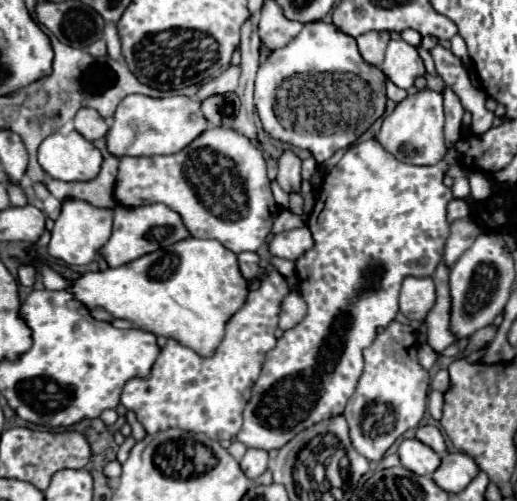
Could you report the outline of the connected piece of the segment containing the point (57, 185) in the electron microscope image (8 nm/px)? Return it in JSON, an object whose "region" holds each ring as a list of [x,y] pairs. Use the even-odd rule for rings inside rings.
{"region":[[[108,157],[102,163],[102,171],[96,179],[86,183],[66,183],[52,177],[46,177],[46,187],[50,193],[64,201],[64,199],[82,199],[92,203],[94,207],[108,207],[112,209],[114,203],[114,181],[118,173],[118,157]]]}

